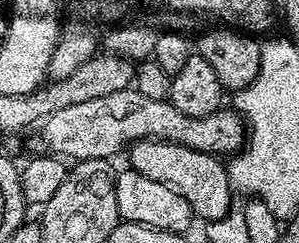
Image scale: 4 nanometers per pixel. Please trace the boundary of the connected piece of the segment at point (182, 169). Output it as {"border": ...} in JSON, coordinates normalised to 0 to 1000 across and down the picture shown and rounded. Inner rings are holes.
{"border":[[[465,576],[428,613],[431,687],[452,691],[482,733],[589,782],[629,831],[666,909],[742,905],[773,885],[769,807],[776,778],[763,737],[763,691],[732,646],[692,626],[659,626],[629,601],[565,593],[555,576]]]}

